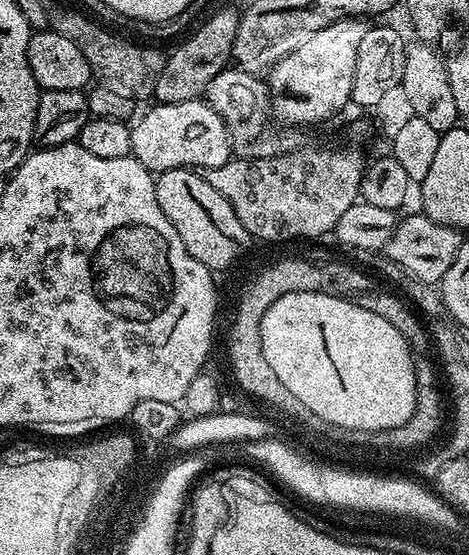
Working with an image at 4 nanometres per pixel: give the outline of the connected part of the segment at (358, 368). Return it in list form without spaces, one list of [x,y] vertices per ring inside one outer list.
[[[290,292],[262,316],[262,356],[274,368],[274,376],[298,396],[311,412],[346,431],[393,430],[410,416],[416,407],[417,363],[412,363],[412,350],[404,331],[382,320],[378,312],[366,312],[358,304],[314,292]]]

